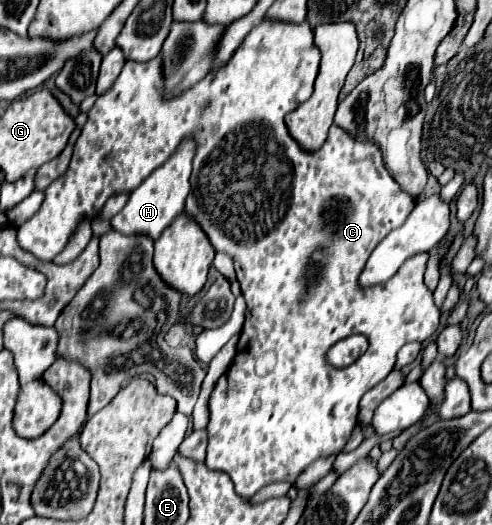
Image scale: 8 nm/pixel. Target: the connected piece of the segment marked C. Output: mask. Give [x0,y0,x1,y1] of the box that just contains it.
[17,20,441,500]

